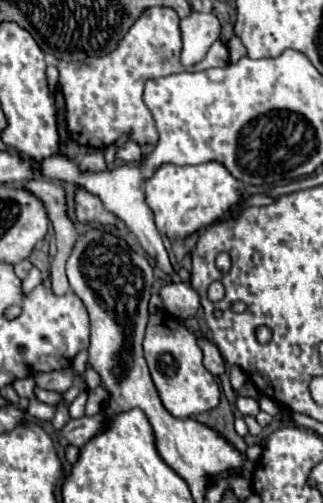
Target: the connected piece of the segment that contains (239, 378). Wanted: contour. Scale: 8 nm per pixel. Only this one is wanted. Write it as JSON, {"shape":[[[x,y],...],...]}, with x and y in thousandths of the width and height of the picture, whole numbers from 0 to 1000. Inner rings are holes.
{"shape":[[[721,728],[715,732],[709,750],[718,771],[728,777],[737,777],[740,769],[749,769],[765,755],[765,744],[737,728]],[[728,738],[734,738],[734,742],[728,742]]]}

